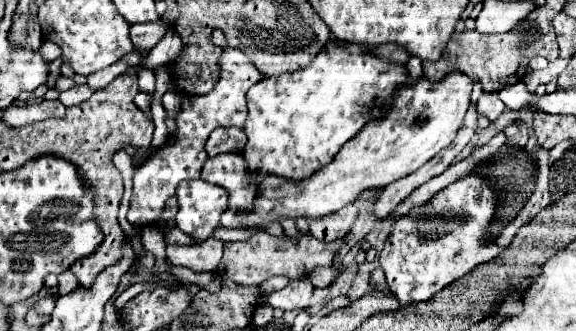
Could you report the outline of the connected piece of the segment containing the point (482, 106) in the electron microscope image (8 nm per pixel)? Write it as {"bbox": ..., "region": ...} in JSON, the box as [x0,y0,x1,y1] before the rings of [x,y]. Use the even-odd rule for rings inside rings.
{"bbox":[477,92,505,120],"region":[[[483,92],[481,98],[479,98],[479,102],[477,102],[477,112],[483,114],[483,116],[487,116],[489,120],[499,118],[499,114],[503,112],[503,108],[505,108],[505,104],[497,98],[497,94],[489,94],[489,92]]]}

